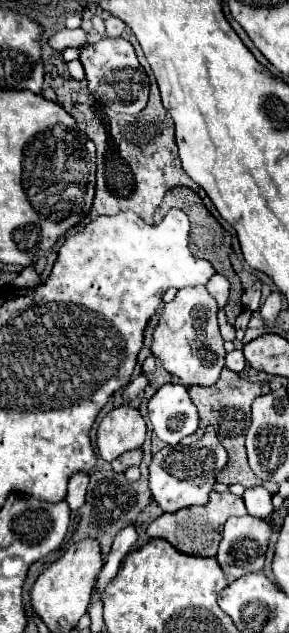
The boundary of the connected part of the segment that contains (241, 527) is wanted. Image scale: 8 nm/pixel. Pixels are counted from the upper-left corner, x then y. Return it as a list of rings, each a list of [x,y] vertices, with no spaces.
[[[250,515],[226,521],[216,559],[230,581],[264,567],[270,535],[272,527]]]

